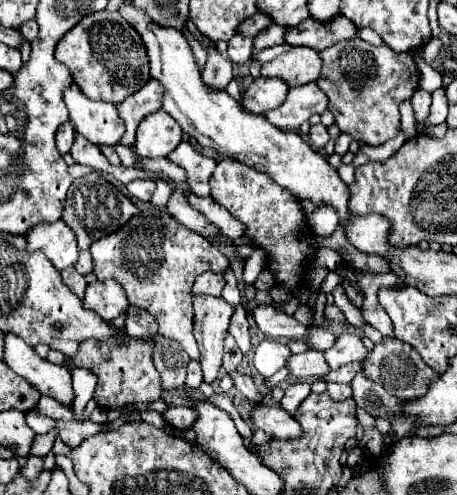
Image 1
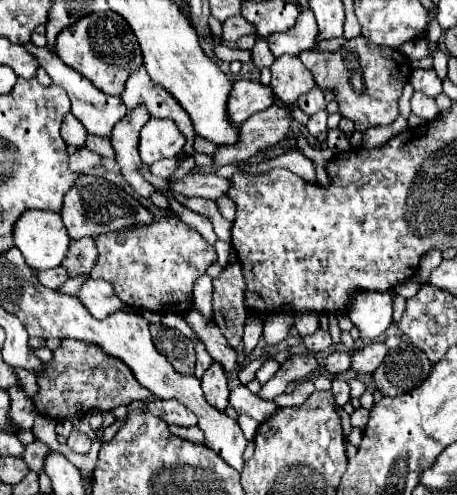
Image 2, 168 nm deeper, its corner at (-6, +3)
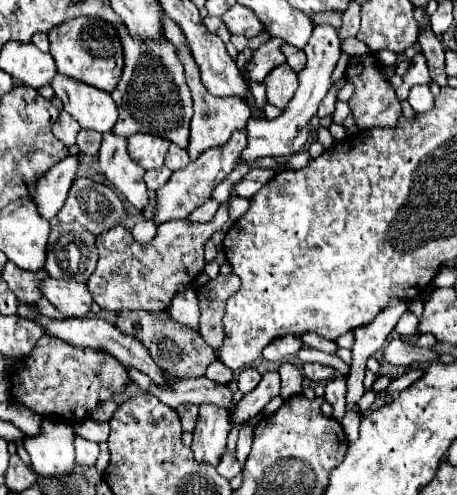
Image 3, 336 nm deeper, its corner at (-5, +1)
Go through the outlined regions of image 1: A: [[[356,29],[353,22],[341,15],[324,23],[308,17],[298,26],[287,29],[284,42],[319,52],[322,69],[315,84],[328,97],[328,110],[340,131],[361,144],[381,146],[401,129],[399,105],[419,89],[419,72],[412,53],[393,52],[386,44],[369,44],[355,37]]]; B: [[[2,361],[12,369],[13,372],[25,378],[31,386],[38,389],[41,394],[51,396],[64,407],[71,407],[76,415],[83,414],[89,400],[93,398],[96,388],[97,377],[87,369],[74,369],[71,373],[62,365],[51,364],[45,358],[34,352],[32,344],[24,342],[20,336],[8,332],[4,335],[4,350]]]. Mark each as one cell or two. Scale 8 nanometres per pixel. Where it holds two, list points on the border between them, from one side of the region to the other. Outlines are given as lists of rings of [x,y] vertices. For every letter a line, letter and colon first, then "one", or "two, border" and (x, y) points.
A: two, border (354, 37), (338, 41), (324, 48), (319, 53)
B: two, border (71, 373), (74, 395), (71, 406)

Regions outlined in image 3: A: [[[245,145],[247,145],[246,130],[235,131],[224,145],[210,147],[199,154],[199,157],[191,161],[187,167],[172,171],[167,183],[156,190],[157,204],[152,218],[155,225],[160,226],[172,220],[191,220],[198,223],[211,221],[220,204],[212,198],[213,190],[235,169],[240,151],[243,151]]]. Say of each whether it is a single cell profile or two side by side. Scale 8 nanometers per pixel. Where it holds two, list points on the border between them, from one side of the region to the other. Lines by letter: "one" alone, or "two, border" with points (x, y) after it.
A: two, border (212, 198), (209, 198), (192, 211), (186, 219)

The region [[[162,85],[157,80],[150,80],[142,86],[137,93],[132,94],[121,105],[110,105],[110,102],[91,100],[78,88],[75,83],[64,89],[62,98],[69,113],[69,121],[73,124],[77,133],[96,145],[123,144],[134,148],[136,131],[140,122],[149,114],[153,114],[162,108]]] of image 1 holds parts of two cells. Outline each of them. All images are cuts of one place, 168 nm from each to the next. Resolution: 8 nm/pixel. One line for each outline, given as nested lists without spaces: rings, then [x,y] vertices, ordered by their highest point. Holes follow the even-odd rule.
[[[150,80],[137,93],[126,98],[121,105],[117,105],[118,113],[125,126],[119,144],[134,148],[136,131],[140,122],[149,114],[162,108],[162,91],[162,85],[157,80]]]
[[[75,83],[64,89],[62,98],[69,113],[69,121],[77,133],[82,134],[92,144],[119,144],[125,126],[117,105],[87,98]]]

